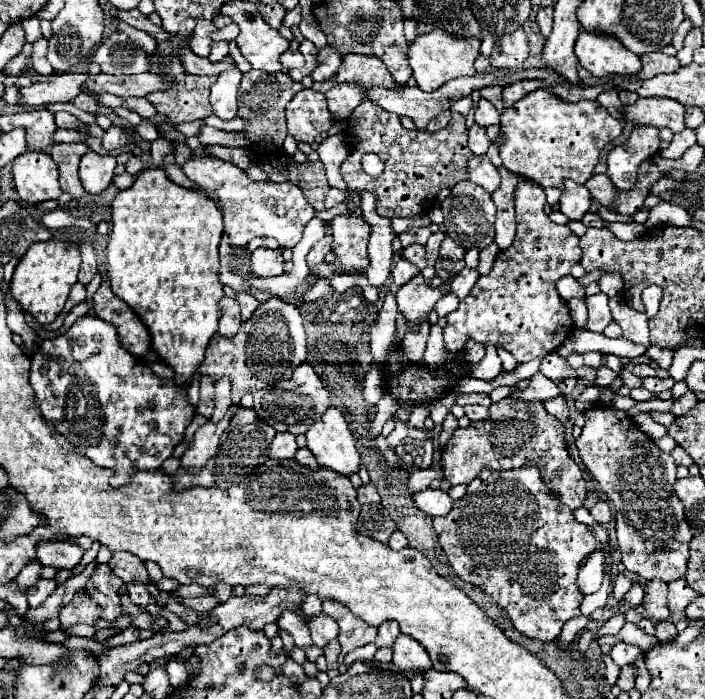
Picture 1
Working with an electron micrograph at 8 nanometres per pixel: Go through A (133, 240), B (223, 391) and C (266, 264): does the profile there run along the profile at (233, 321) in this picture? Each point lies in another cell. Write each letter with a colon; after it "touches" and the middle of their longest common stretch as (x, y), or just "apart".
A: touches (220, 314)
B: apart
C: apart

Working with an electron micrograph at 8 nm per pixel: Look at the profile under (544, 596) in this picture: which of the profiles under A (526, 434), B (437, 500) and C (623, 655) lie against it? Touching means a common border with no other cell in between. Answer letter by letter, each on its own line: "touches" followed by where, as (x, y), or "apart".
A: touches (540, 477)
B: touches (447, 513)
C: apart

